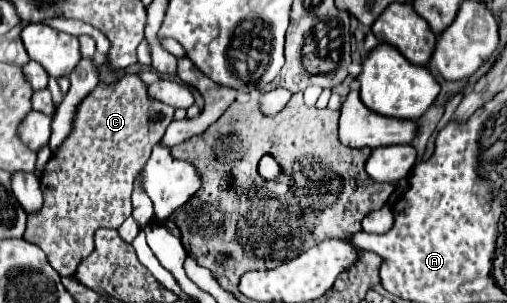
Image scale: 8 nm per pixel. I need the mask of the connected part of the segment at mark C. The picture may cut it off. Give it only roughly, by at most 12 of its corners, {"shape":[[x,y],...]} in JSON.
{"shape":[[138,74],[98,86],[40,182],[24,238],[60,276],[132,182],[174,108]]}

